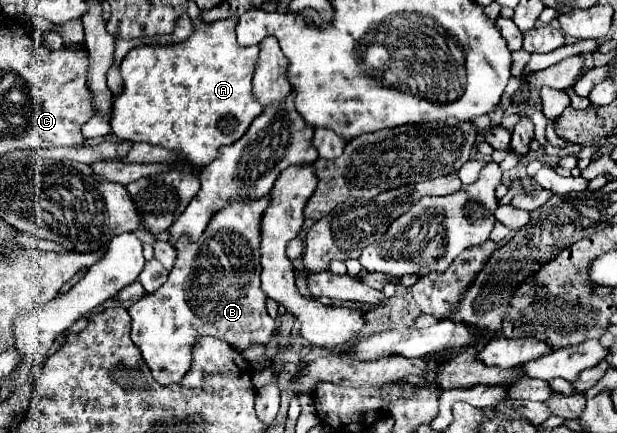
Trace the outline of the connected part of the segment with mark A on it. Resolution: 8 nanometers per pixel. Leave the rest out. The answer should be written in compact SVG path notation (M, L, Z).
M237 18L217 20L211 24L197 20L193 36L181 44L139 46L131 50L119 66L123 88L113 100L111 132L123 140L163 146L165 150L171 150L201 168L217 156L219 146L237 142L249 130L259 112L263 112L263 108L251 94L251 78L259 58L259 46L239 46L235 26Z

